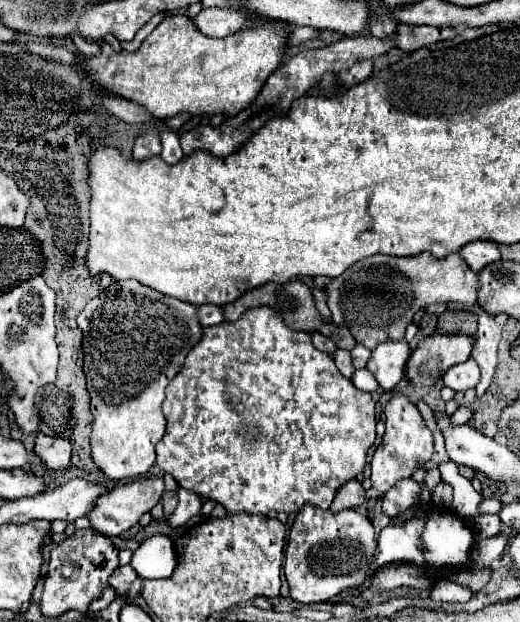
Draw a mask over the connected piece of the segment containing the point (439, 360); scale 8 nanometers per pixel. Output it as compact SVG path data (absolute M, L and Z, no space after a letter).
M441 335L423 337L407 361L407 377L413 385L435 385L443 373L469 359L475 345L471 335Z

